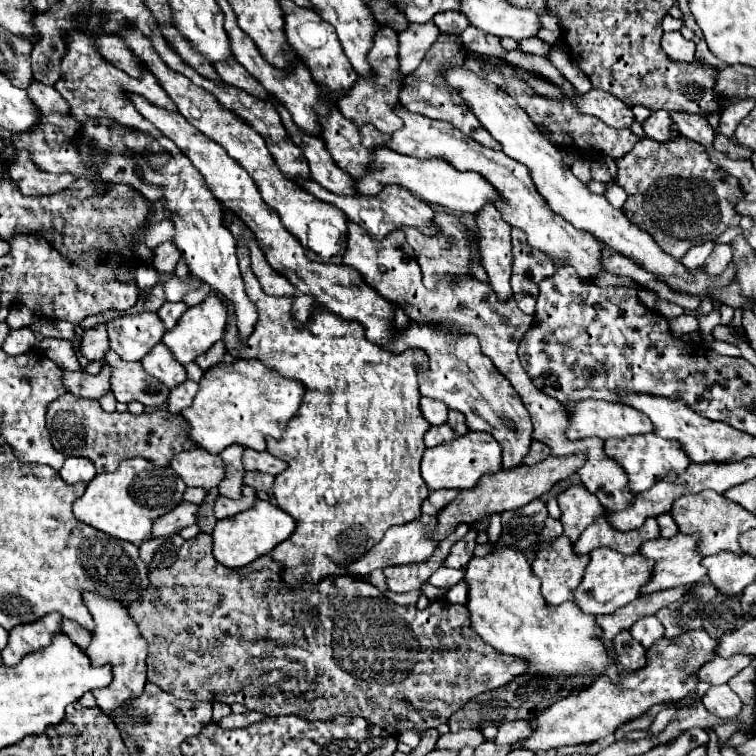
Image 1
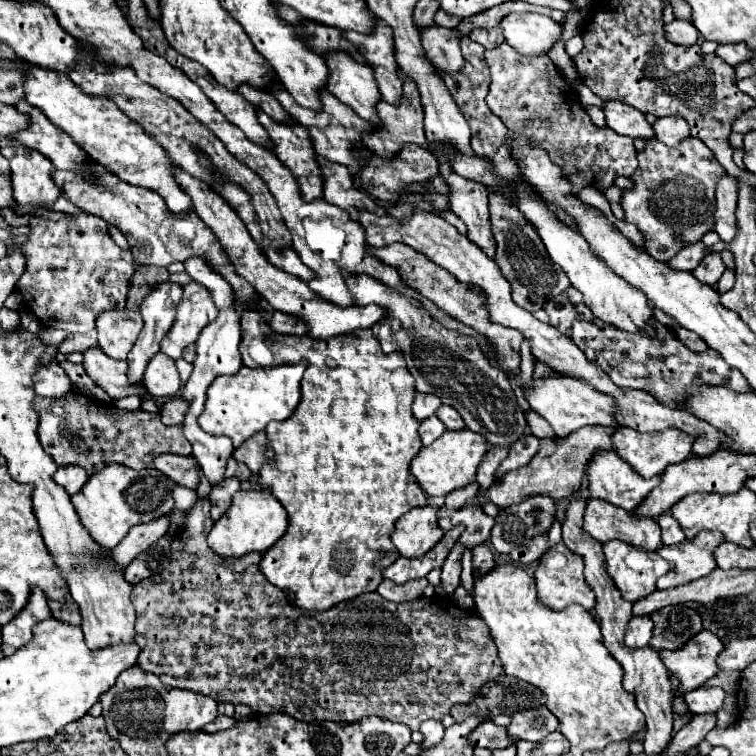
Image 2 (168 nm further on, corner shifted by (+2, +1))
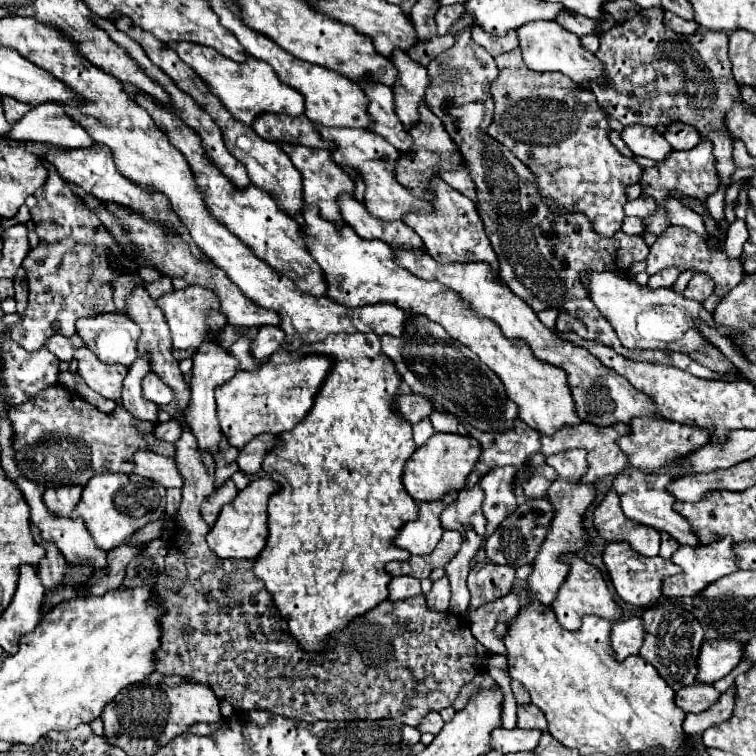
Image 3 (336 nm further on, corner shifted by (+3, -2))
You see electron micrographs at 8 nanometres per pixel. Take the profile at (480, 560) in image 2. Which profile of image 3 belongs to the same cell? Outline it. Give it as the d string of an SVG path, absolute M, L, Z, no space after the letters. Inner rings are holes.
M476 563L468 575L470 589L470 607L480 607L490 603L512 589L516 569L512 565L496 563Z

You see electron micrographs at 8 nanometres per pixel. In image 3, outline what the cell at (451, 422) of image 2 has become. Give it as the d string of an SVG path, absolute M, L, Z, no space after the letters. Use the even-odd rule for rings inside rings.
M434 411L430 415L430 421L434 425L436 431L448 431L448 433L458 433L458 435L468 435L466 427L460 423L460 419L456 419L452 413L446 411Z

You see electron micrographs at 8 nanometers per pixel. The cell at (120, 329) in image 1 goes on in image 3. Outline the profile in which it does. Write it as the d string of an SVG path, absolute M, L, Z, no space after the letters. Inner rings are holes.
M104 313L96 317L78 319L76 329L78 329L78 335L84 339L86 347L104 363L120 363L128 367L138 357L136 345L140 337L140 327L136 327L136 323L128 319L128 315L124 313Z

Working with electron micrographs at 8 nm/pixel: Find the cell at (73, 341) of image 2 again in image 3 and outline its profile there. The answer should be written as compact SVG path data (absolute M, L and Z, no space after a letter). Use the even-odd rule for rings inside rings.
M54 335L54 337L48 339L48 343L46 343L46 349L48 349L50 353L54 353L60 361L66 361L66 363L72 361L74 351L80 349L80 347L84 347L84 341L82 341L78 335L74 335L74 337Z

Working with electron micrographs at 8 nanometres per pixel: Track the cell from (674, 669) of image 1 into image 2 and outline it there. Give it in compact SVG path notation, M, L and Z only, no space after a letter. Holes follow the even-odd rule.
M701 630L693 640L689 640L681 650L659 652L667 670L671 670L681 680L681 692L691 692L701 688L709 678L713 678L717 668L717 656L725 644L709 630Z

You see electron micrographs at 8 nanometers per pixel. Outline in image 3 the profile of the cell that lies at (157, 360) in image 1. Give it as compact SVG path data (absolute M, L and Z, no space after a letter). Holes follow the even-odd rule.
M152 371L144 377L142 389L144 389L144 397L154 401L156 405L168 405L174 399L174 391L168 389L168 385Z

